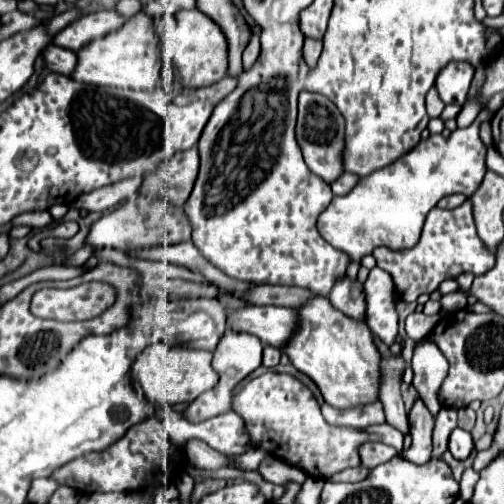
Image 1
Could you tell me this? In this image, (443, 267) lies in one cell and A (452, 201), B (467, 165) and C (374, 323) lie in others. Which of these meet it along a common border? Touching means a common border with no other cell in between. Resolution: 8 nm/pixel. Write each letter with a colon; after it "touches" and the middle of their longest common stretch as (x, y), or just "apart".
A: touches (452, 208)
B: touches (409, 247)
C: touches (388, 273)

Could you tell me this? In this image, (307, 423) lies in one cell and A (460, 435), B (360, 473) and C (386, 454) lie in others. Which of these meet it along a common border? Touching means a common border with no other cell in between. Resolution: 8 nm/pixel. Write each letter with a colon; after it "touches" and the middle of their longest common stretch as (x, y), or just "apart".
A: apart
B: touches (343, 470)
C: touches (375, 441)

